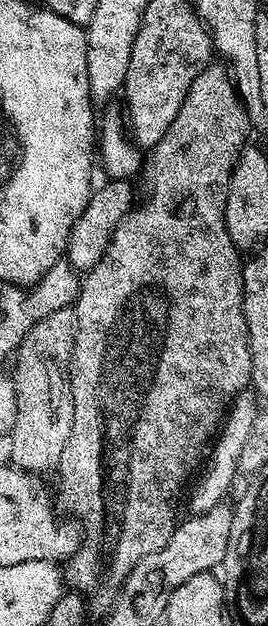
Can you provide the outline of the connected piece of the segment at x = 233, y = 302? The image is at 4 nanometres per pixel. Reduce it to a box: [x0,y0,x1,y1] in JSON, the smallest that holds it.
[56,63,252,606]

